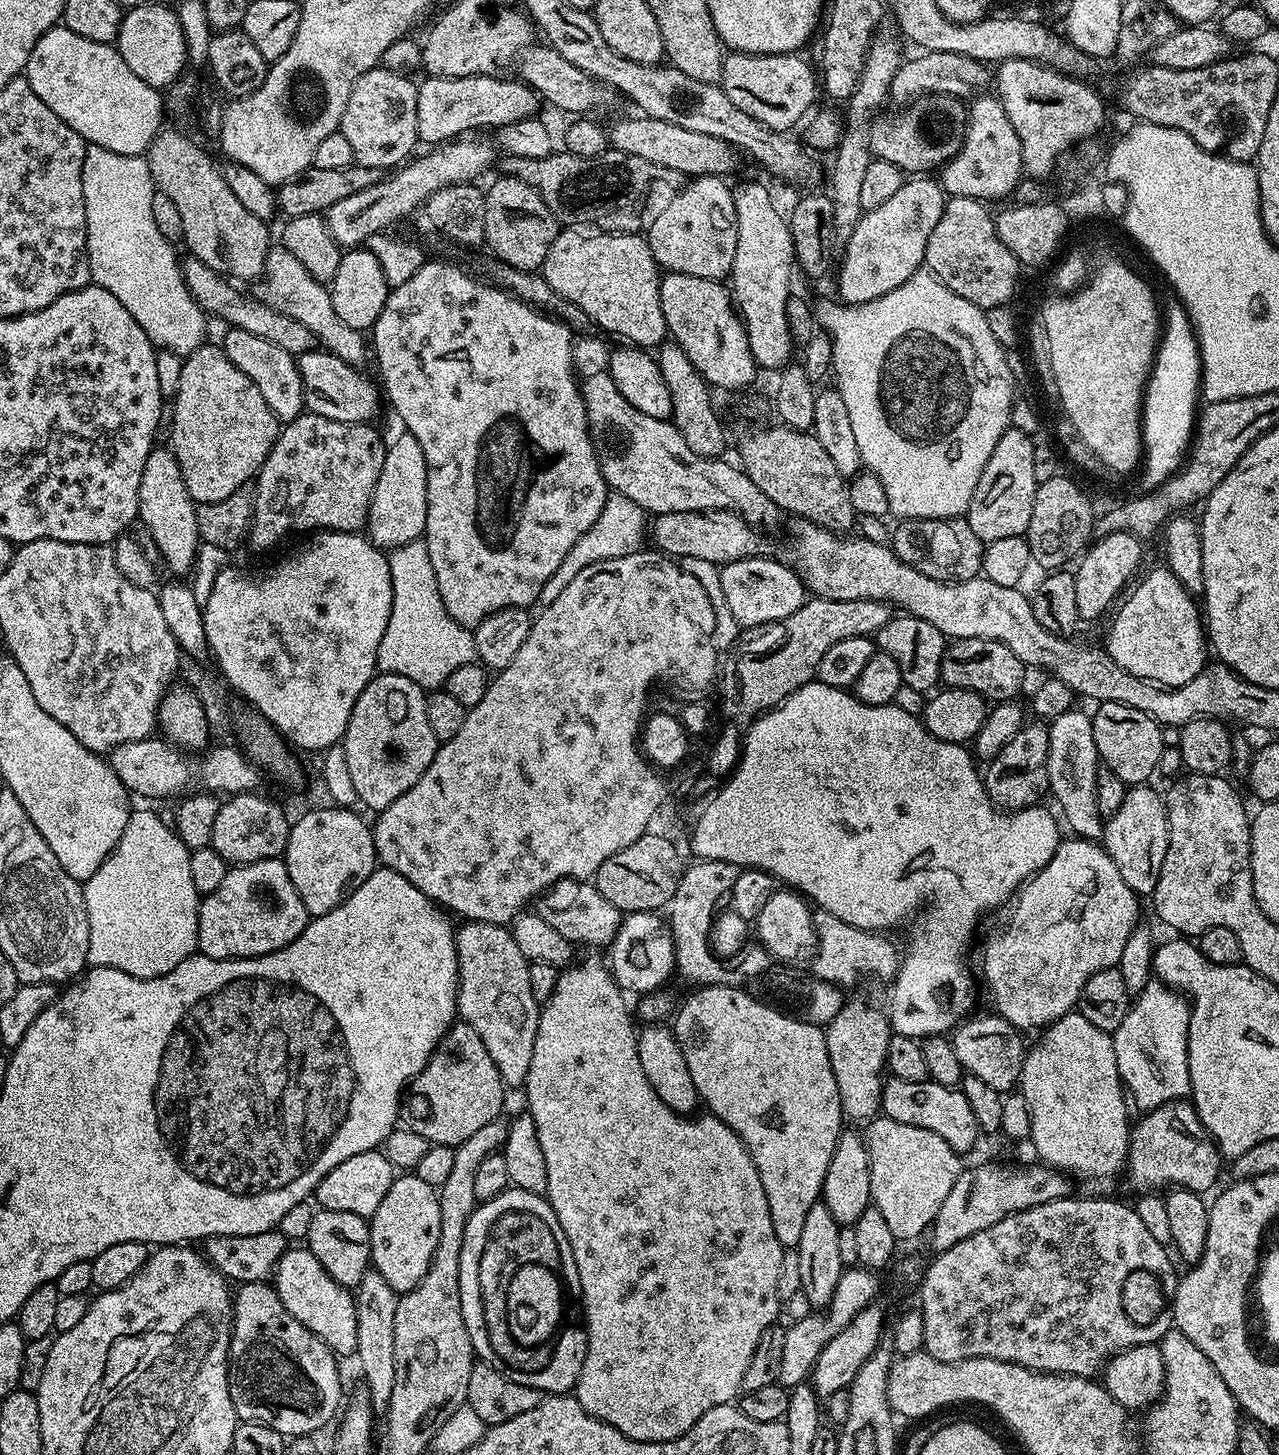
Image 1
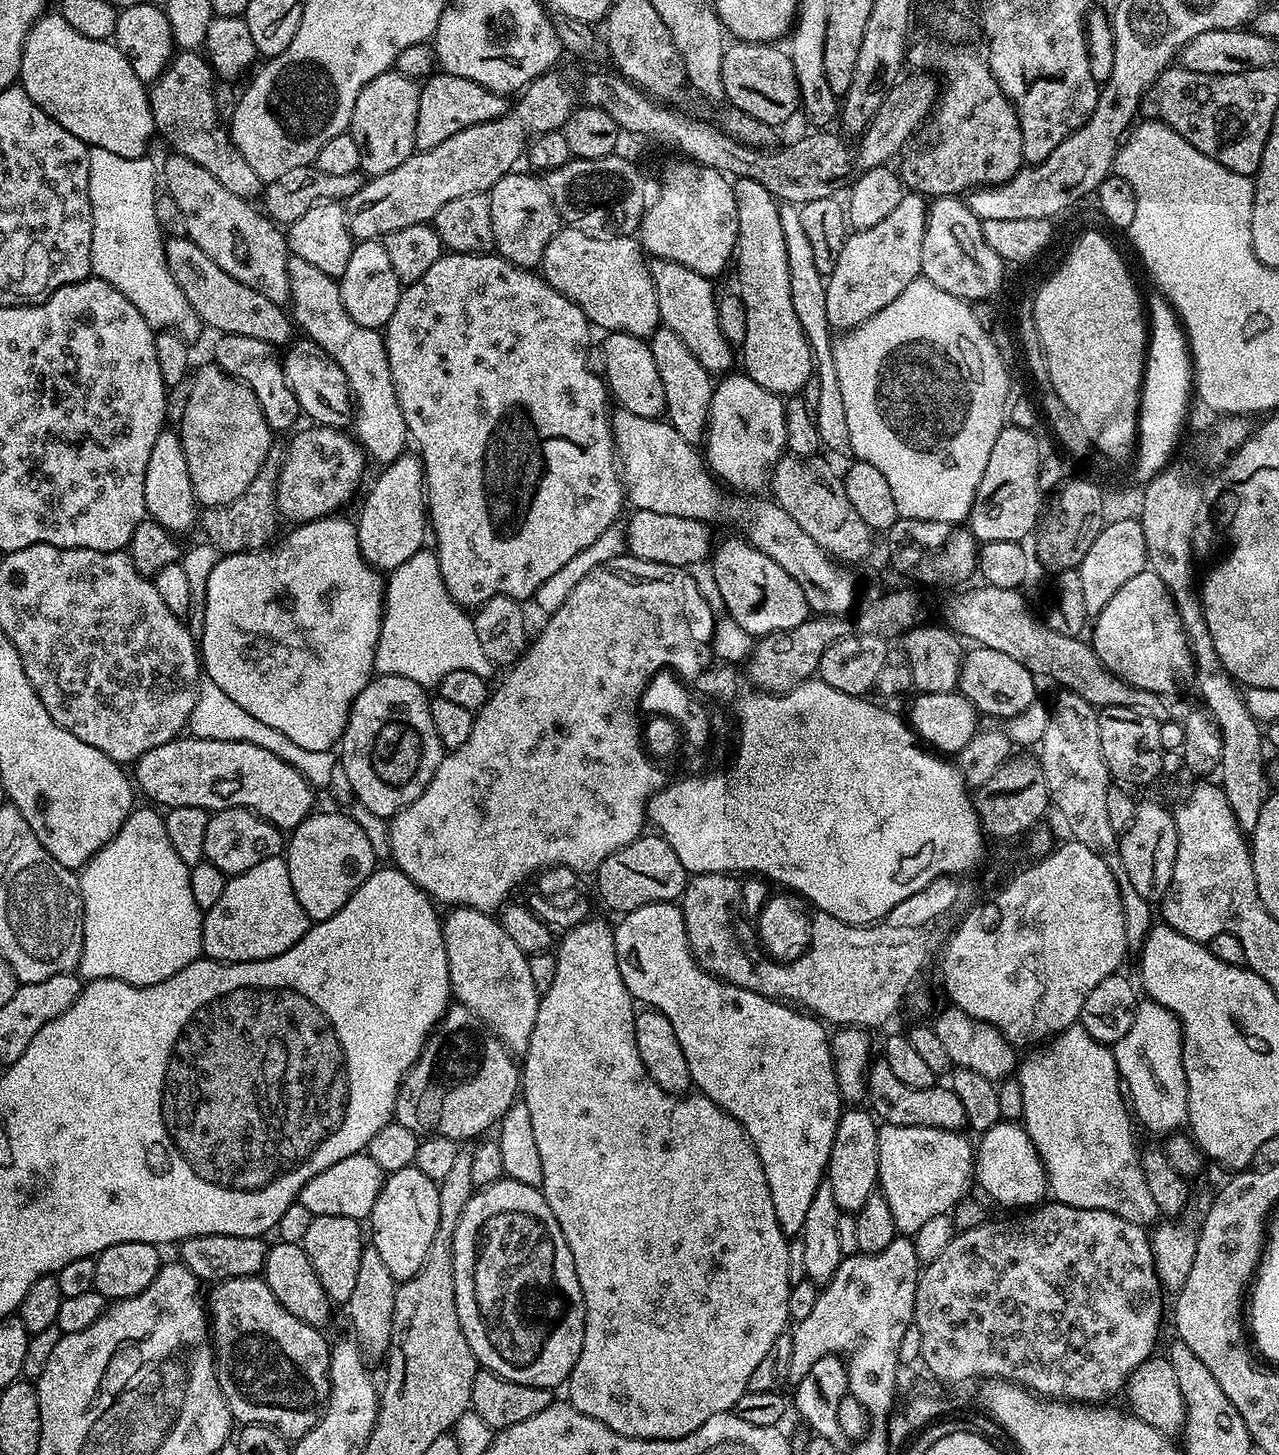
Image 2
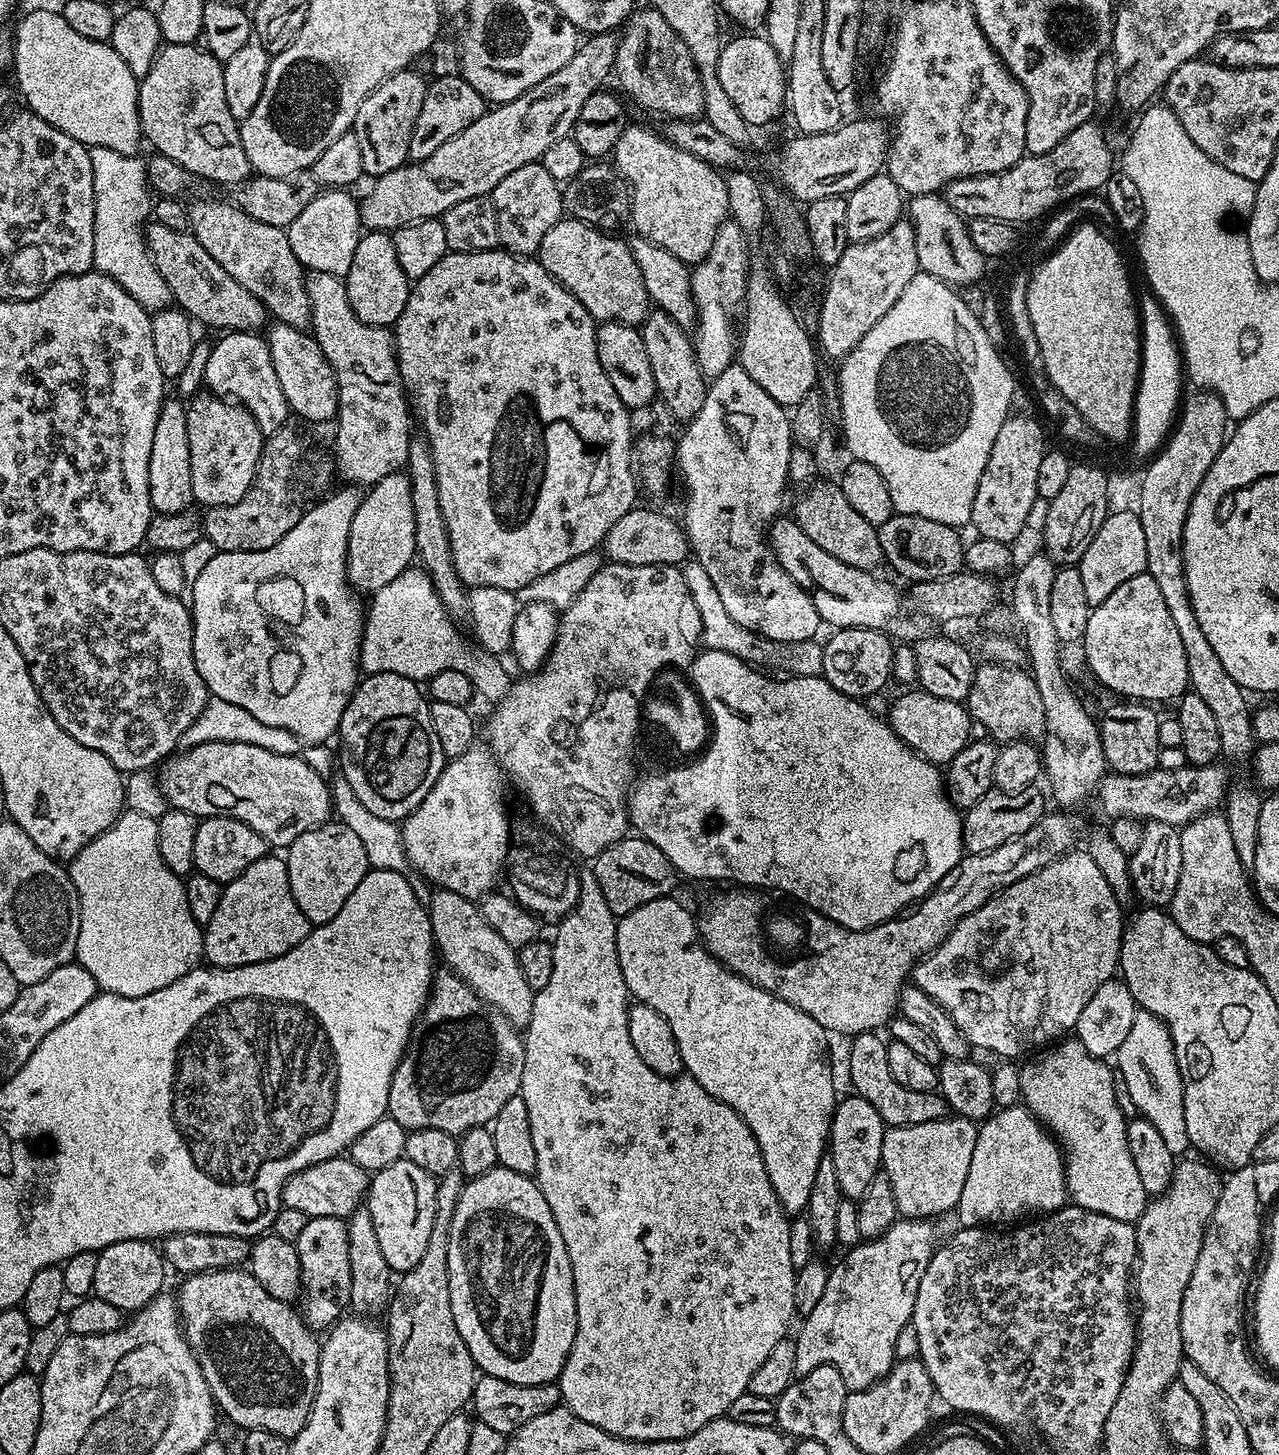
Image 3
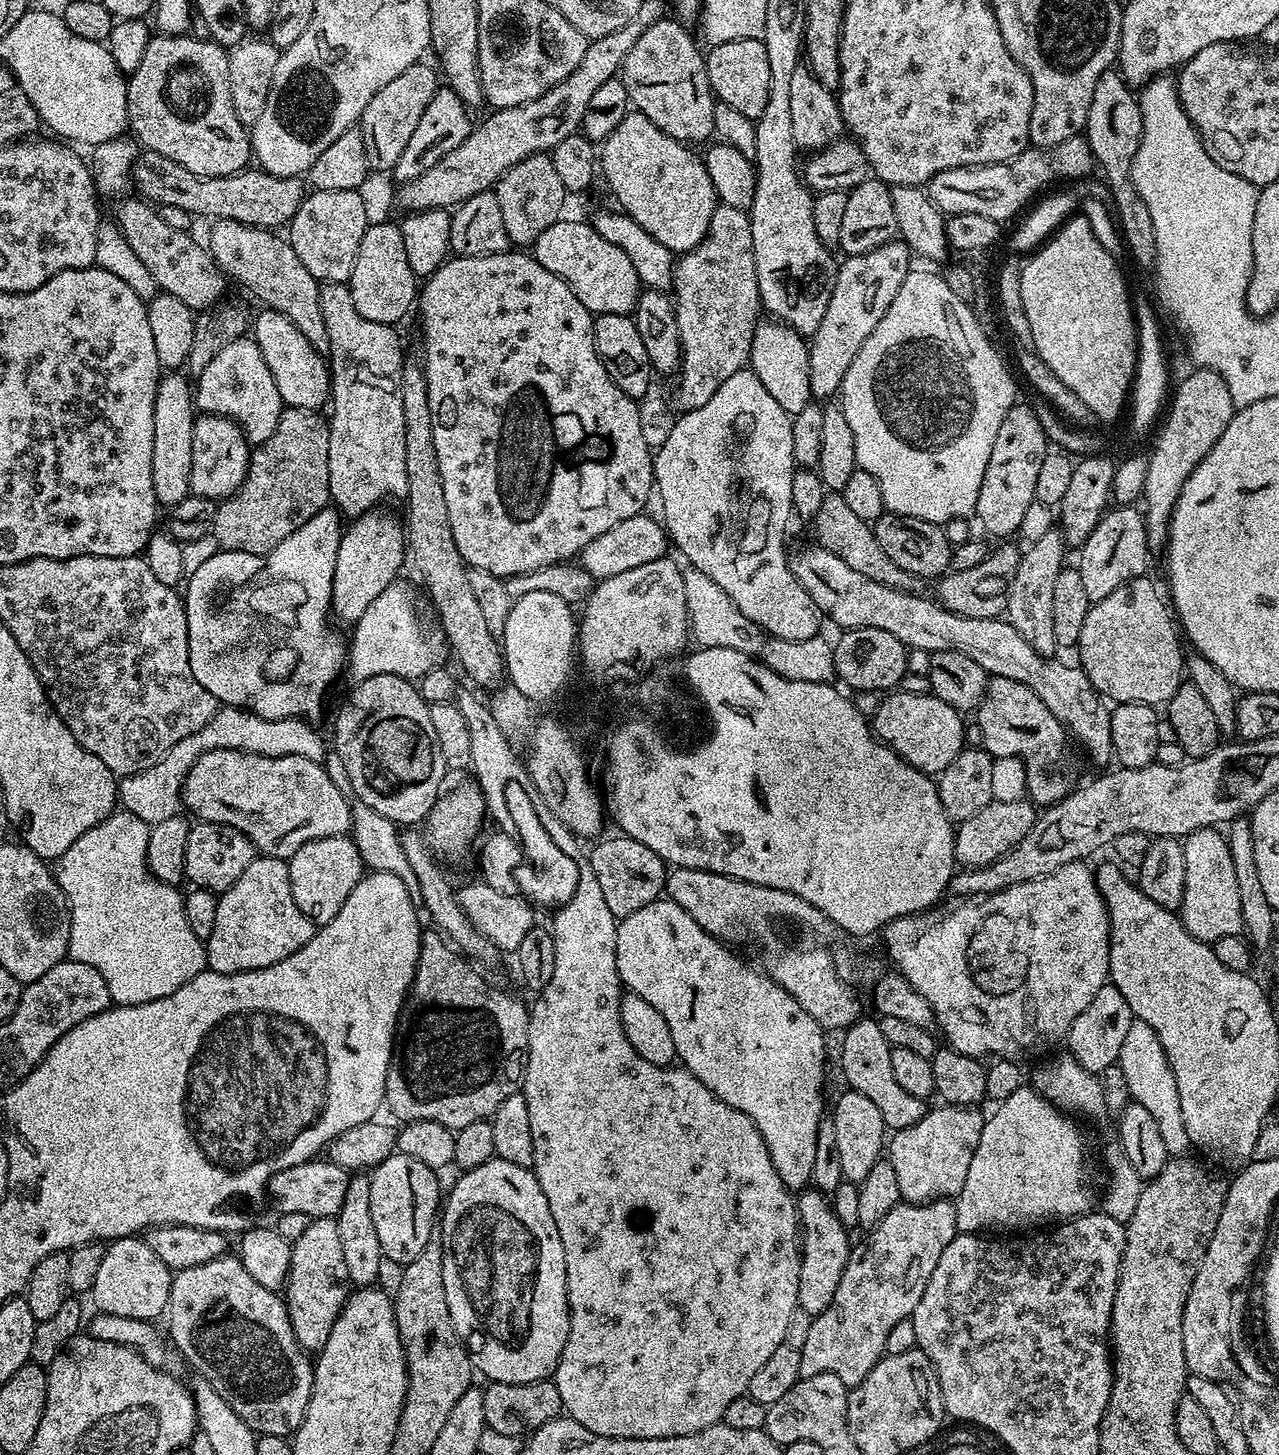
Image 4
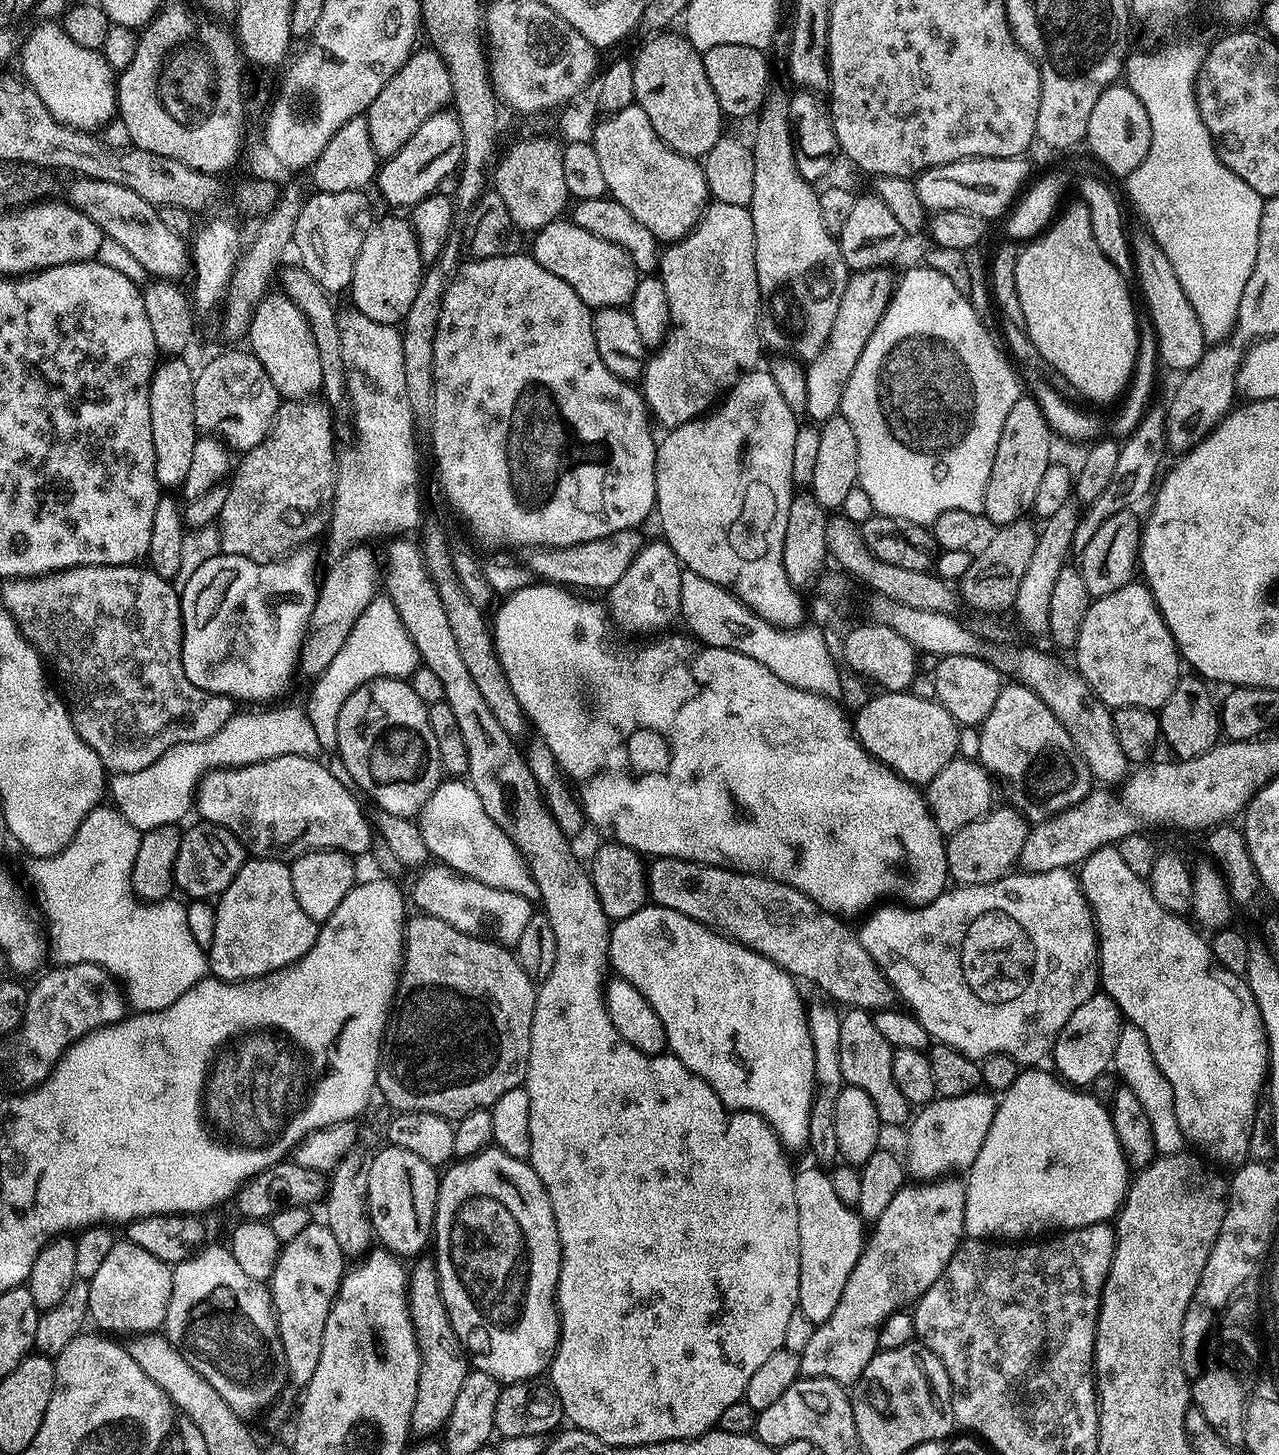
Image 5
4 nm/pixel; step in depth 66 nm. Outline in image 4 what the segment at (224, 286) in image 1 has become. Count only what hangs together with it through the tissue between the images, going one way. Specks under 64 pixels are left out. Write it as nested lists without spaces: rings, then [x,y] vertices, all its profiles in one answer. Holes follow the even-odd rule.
[[[143,198],[136,200],[124,200],[116,208],[116,217],[114,223],[119,228],[122,235],[130,242],[130,248],[134,254],[138,254],[138,259],[150,274],[154,274],[154,282],[160,292],[169,292],[174,294],[181,302],[186,302],[194,310],[208,310],[216,306],[225,299],[224,283],[226,277],[216,264],[216,259],[212,257],[211,252],[203,243],[200,244],[192,237],[192,234],[182,230],[174,230],[174,226],[169,226],[167,222],[162,222],[159,211],[153,205],[149,204]]]

